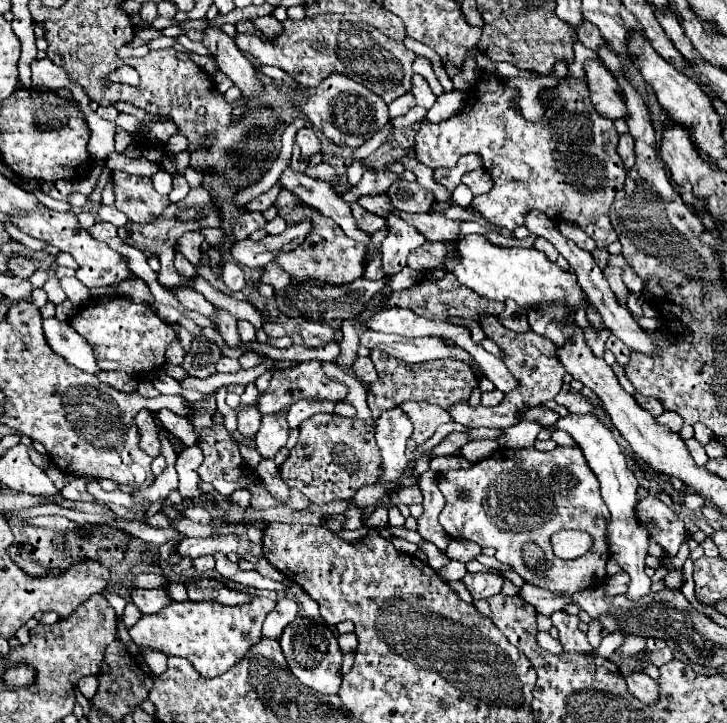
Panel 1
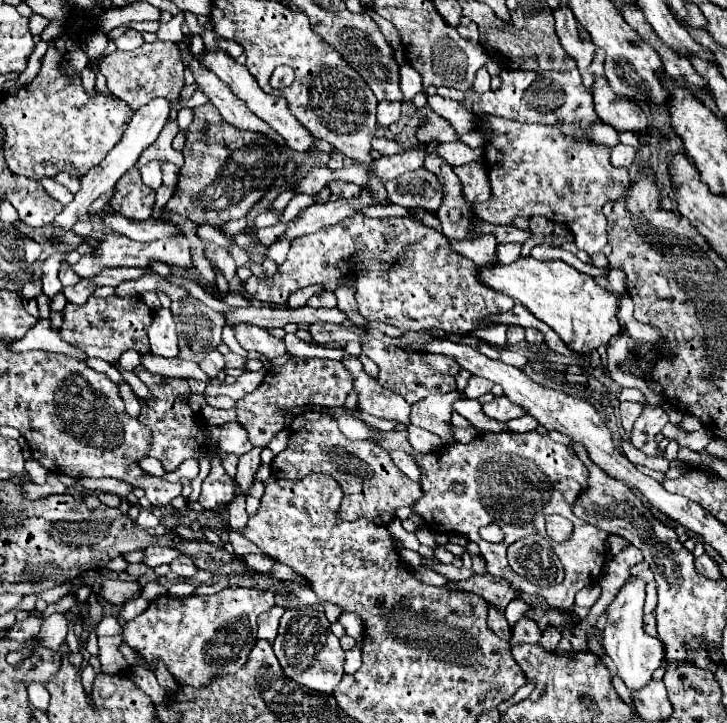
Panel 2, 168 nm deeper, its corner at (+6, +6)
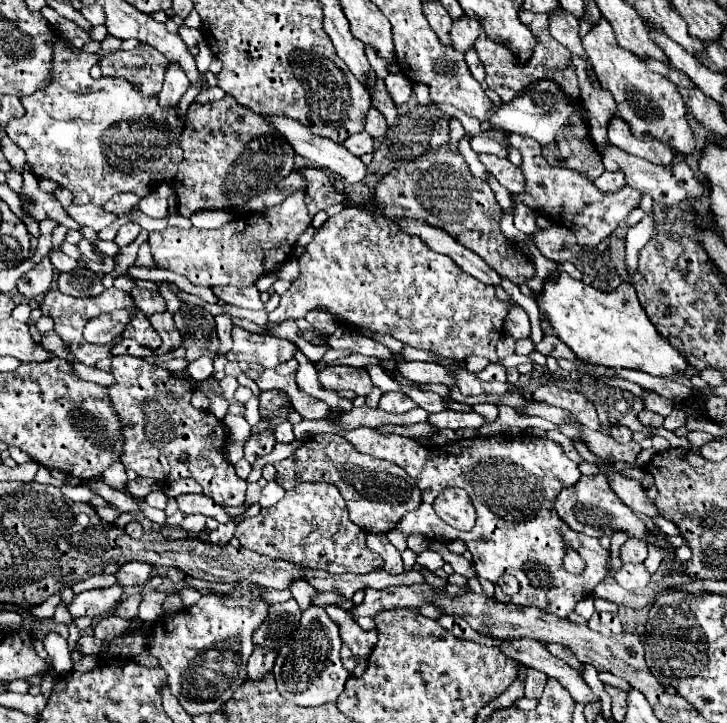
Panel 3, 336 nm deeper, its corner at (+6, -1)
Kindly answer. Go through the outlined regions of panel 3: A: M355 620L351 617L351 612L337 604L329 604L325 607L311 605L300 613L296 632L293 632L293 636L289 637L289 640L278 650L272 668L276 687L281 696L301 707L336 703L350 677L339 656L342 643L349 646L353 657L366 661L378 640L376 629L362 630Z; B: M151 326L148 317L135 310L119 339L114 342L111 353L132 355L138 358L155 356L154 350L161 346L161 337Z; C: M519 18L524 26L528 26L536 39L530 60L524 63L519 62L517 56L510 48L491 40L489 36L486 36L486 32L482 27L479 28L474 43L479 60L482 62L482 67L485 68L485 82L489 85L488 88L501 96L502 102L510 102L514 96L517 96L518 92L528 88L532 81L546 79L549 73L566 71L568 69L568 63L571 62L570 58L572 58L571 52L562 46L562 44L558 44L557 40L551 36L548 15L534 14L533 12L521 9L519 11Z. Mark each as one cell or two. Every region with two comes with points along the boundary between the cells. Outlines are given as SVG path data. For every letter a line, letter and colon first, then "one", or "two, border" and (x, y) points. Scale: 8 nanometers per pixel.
A: two, border (324, 607), (326, 615), (338, 628), (342, 642)
B: two, border (119, 338), (132, 338), (153, 350)
C: one

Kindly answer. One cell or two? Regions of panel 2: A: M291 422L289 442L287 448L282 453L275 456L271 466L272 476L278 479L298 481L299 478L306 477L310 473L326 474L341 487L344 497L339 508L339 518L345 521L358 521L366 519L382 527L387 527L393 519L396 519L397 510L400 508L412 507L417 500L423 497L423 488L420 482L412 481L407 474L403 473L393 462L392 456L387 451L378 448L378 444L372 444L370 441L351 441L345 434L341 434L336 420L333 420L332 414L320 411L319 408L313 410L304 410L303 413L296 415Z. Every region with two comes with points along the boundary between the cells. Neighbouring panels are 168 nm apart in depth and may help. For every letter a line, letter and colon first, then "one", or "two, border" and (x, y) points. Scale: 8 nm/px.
A: one

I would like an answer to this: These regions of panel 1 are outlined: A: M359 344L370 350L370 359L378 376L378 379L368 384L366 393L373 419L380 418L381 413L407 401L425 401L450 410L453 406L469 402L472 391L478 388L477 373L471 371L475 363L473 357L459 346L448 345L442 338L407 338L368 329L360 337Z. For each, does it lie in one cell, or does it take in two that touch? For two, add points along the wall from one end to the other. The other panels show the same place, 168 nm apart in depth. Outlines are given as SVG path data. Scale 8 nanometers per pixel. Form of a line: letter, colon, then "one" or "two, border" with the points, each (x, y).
A: two, border (370, 350), (380, 349), (384, 353), (410, 363), (447, 357), (462, 360), (470, 366)

